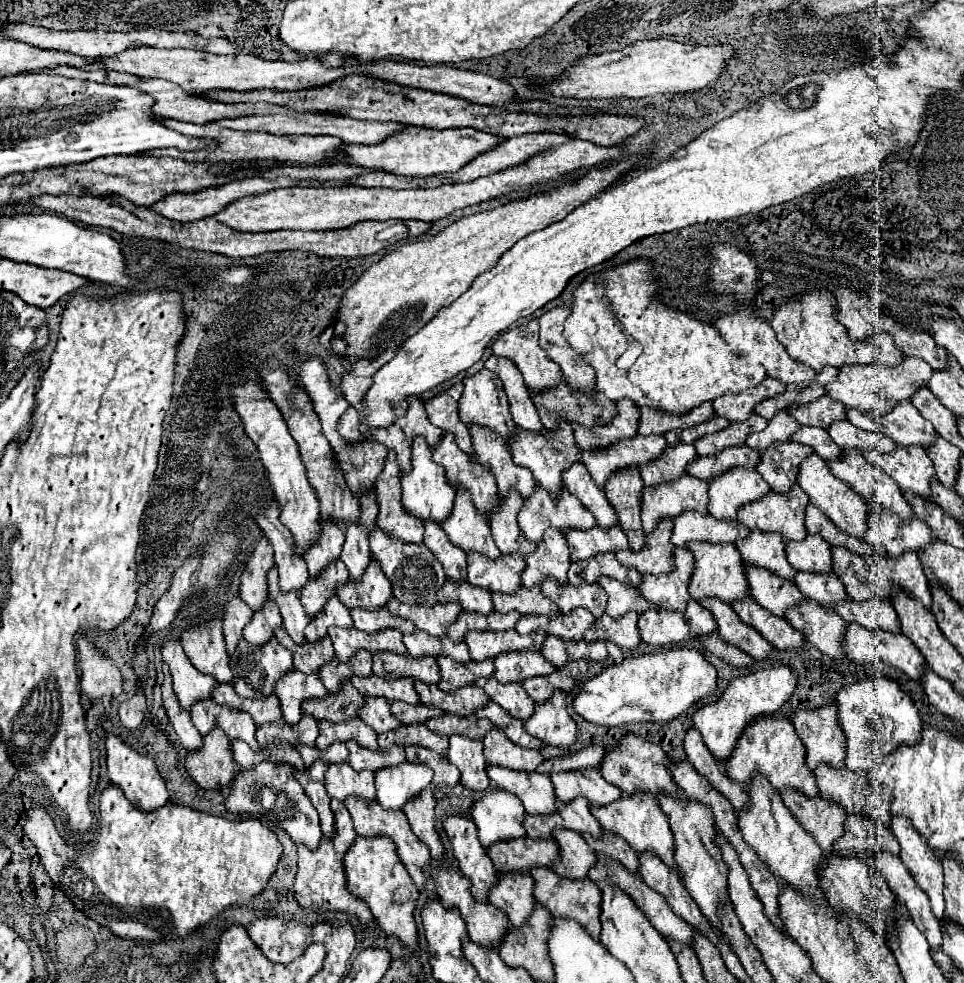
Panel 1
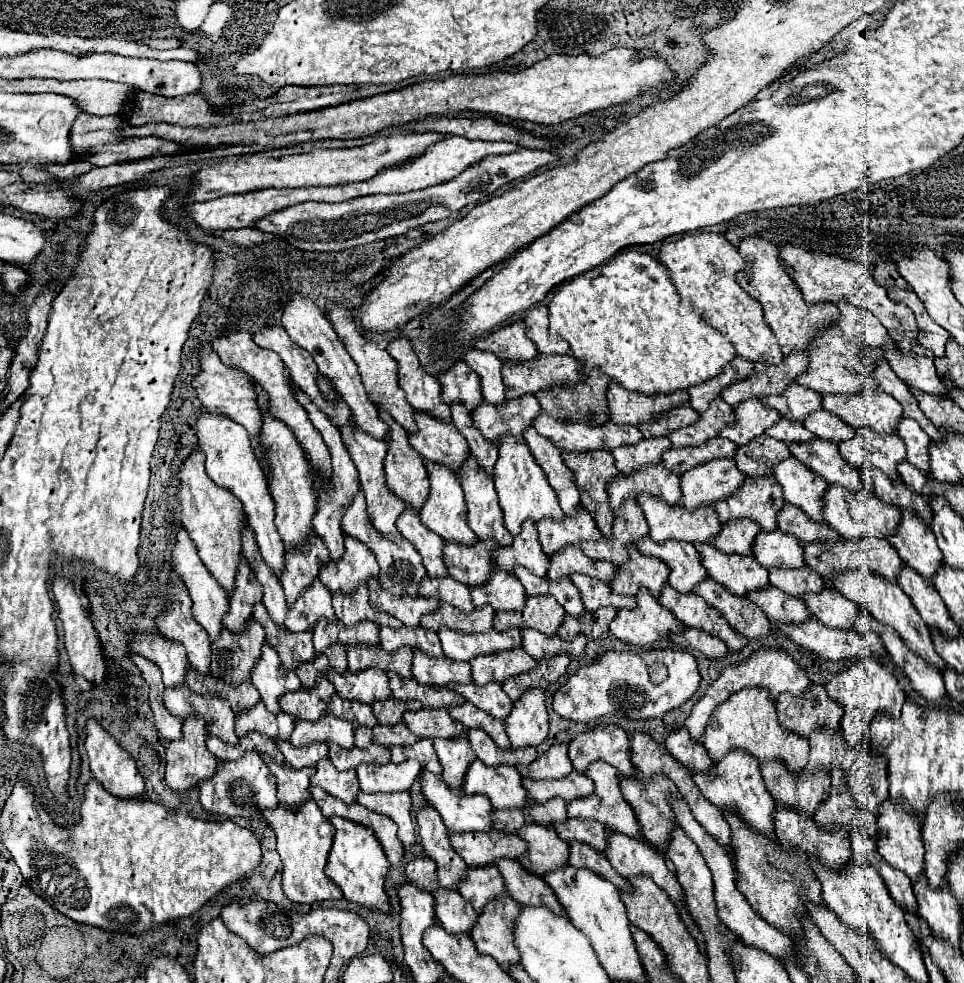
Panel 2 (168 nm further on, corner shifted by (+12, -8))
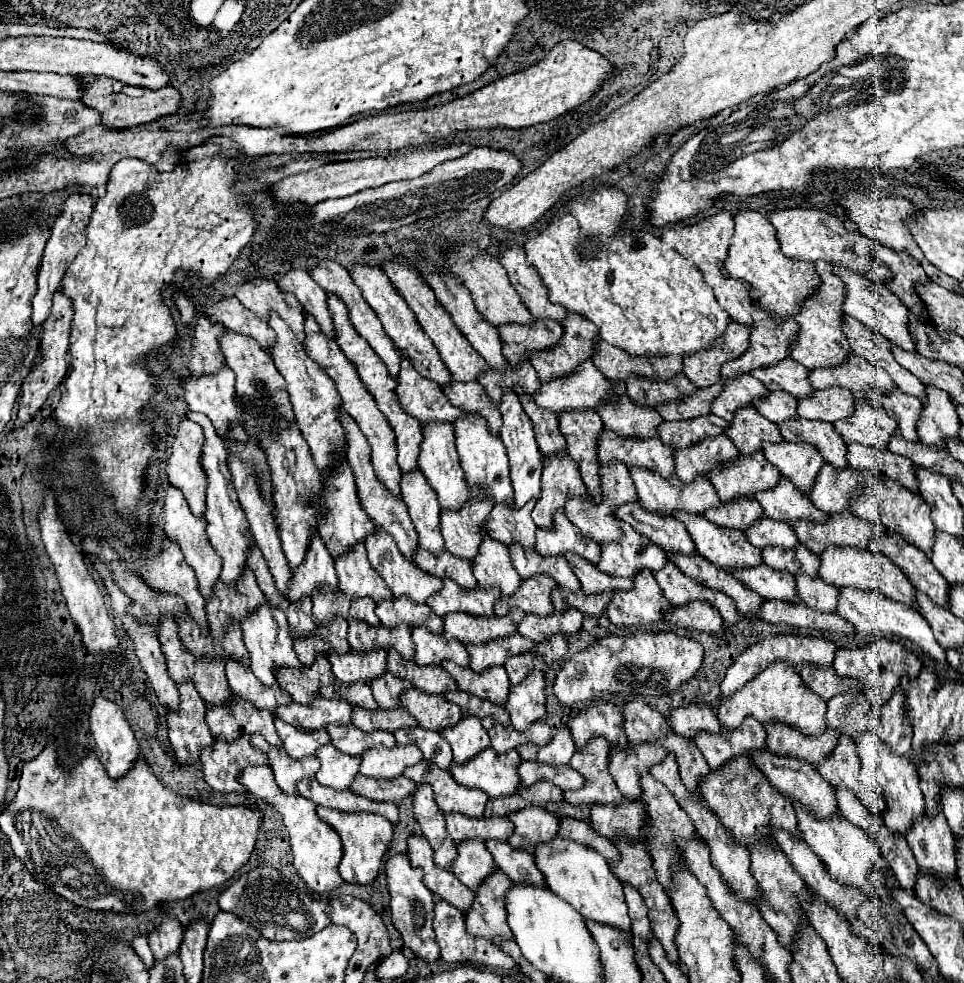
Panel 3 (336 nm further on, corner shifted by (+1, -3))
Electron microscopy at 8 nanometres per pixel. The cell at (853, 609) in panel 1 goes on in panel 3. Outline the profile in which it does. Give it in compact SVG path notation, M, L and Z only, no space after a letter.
M805 573L795 575L795 591L799 599L823 613L833 613L837 607L837 589L819 577L809 577Z

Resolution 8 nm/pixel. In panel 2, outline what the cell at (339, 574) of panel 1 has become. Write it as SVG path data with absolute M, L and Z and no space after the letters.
M318 536L314 538L314 544L306 548L306 552L296 552L294 556L286 552L286 572L280 584L284 588L288 606L292 606L298 600L298 596L318 578L320 568L328 562L330 562L330 556Z

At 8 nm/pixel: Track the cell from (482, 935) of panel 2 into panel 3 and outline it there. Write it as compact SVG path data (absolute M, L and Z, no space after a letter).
M495 871L485 877L481 887L475 891L471 907L465 911L465 929L475 937L497 941L497 937L511 937L509 925L505 923L505 891L511 887L509 877L503 871Z

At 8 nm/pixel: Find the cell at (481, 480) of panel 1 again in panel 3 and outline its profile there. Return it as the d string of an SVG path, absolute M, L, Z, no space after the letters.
M401 353L401 371L397 377L397 395L401 401L401 407L409 411L415 419L421 423L433 421L433 419L457 419L461 415L461 409L453 407L449 399L445 399L441 387L435 381L423 379L415 369L407 355Z

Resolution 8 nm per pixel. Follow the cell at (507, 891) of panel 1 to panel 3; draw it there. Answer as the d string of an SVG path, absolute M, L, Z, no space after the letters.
M469 839L467 843L457 843L457 859L451 871L463 885L477 891L481 879L495 871L495 861L481 839Z

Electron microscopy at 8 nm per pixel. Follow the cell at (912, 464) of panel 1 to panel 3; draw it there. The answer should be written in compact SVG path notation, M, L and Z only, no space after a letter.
M855 403L855 411L833 423L837 433L845 439L845 443L857 441L867 447L881 447L885 449L891 435L897 435L897 423L893 417L885 413L881 407L873 407L871 403Z

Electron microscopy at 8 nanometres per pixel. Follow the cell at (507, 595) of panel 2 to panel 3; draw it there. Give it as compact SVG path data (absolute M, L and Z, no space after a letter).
M481 531L481 547L471 567L481 587L497 585L505 595L513 595L521 583L521 577L517 571L513 571L509 549L503 543L491 539L485 531Z

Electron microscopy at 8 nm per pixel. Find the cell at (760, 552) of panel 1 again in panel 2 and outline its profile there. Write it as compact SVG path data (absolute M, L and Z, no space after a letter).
M734 520L734 524L726 524L722 528L722 536L718 540L710 540L710 544L726 554L740 554L740 556L752 556L754 552L754 540L758 536L760 528L752 520Z

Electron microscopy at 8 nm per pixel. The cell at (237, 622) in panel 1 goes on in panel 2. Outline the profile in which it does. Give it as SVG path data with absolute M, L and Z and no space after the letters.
M182 528L176 536L176 546L172 550L172 566L174 570L178 572L178 576L184 580L186 588L190 590L190 596L192 596L192 612L194 612L194 618L206 628L208 636L210 636L210 642L216 642L224 630L224 622L222 618L228 614L228 608L230 608L230 600L228 600L228 594L226 590L214 580L214 576L210 576L208 568L202 564L202 560L198 558L196 554L196 548L194 548L194 542L190 542L190 538L186 536L186 530Z

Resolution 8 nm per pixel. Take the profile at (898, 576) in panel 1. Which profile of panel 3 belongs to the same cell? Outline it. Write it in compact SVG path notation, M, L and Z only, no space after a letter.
M841 511L837 515L829 515L827 521L789 521L797 539L805 543L813 553L821 553L831 543L833 545L849 545L857 549L867 549L869 541L881 531L881 525L863 521L849 511Z

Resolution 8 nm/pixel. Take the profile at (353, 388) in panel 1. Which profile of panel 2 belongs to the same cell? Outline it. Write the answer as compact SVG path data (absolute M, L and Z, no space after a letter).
M294 296L294 300L290 304L286 304L286 312L282 316L282 324L284 324L286 332L288 332L288 336L296 344L300 344L306 352L310 352L310 356L318 364L318 370L322 372L322 376L332 380L336 392L342 392L340 396L350 406L354 424L360 430L364 430L370 436L374 436L376 440L384 440L388 444L390 442L388 426L378 418L378 408L374 408L374 404L370 404L370 400L368 400L368 396L366 396L366 392L362 388L362 382L358 380L358 370L354 368L354 360L346 352L346 348L340 344L340 338L334 332L330 320L322 312L318 312L316 304L310 304L310 300L306 300L304 296Z

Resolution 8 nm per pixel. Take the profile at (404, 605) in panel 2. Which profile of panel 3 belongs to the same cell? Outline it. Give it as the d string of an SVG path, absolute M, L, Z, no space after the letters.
M375 527L375 533L369 535L369 539L365 539L365 545L367 545L367 553L369 553L371 565L373 565L375 571L387 581L387 585L389 585L389 589L393 591L395 597L407 595L407 597L413 599L415 603L425 603L425 599L427 599L429 595L433 595L433 593L437 593L437 591L441 589L441 579L435 577L435 575L429 575L429 573L421 571L419 567L415 567L415 563L413 563L411 559L403 557L401 551L397 549L395 539L393 539L387 531Z

